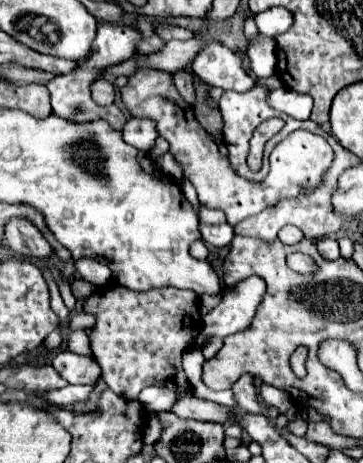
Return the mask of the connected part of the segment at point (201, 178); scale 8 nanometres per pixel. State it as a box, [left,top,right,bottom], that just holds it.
[120,68,332,226]

